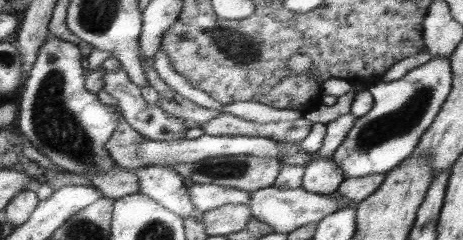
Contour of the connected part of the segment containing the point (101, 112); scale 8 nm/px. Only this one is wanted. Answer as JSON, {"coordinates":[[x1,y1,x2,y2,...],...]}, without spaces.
{"coordinates":[[51,36,44,44,43,48,40,49,39,56,35,62,32,74,29,75,25,86,23,88,23,93,21,94,21,101,19,102,19,116,18,119,18,132,24,135,28,140,56,163,56,166,62,168,64,171,68,171,74,174,80,174,86,176,88,173,99,173,99,172,112,172,118,164,116,160,111,157,111,152,107,149,107,142,111,140,111,136,116,132,118,125,121,121,121,110,120,113,117,111,115,106,101,102,96,93,90,92,86,87,86,78,84,78,84,62,82,59,82,52,78,45,72,44,72,42,66,42,66,40,60,40,60,38,55,38]]}

